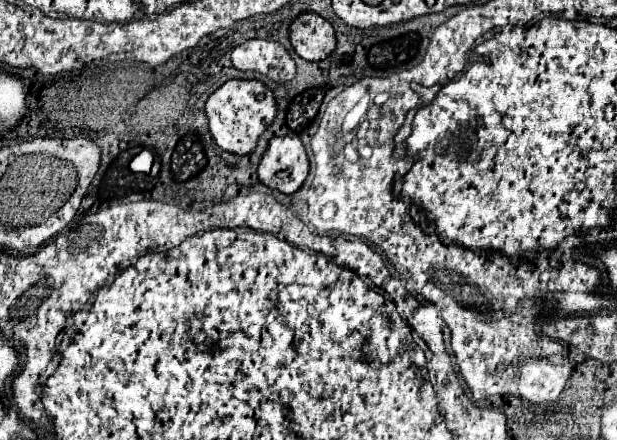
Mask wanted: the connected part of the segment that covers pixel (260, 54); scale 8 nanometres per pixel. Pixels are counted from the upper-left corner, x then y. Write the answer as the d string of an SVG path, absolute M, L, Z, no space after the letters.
M247 39L231 53L233 67L241 71L259 71L275 83L287 83L295 77L295 61L283 45L267 39Z

